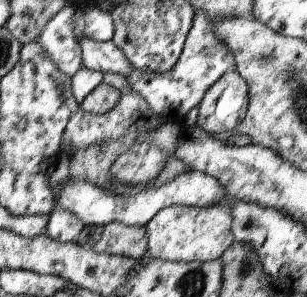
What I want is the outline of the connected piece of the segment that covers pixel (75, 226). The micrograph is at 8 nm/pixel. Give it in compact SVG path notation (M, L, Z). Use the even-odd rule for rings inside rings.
M54 208L48 220L46 234L57 242L73 243L80 241L84 228L84 222L75 213Z

